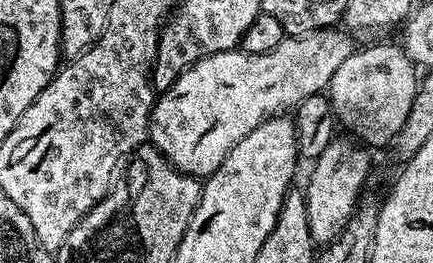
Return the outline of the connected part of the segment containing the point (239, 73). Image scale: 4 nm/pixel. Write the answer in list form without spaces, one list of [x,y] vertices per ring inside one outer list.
[[[328,27],[326,29],[314,29],[311,33],[300,33],[298,35],[287,35],[281,43],[277,43],[277,47],[268,53],[261,55],[253,55],[252,53],[244,53],[242,48],[236,47],[218,53],[217,55],[209,55],[202,57],[197,63],[182,73],[168,89],[162,90],[155,98],[155,105],[151,108],[151,127],[149,130],[150,144],[168,161],[173,168],[178,169],[181,173],[188,173],[190,177],[206,179],[210,177],[213,171],[217,171],[217,167],[221,167],[221,163],[225,163],[225,155],[229,155],[229,151],[233,147],[237,147],[237,143],[241,143],[241,139],[245,139],[245,135],[249,135],[249,131],[253,131],[258,125],[269,117],[278,117],[286,114],[288,111],[294,110],[295,106],[300,105],[305,99],[309,99],[309,95],[317,95],[324,92],[330,86],[333,75],[337,71],[337,67],[341,67],[341,63],[345,63],[345,59],[349,59],[349,55],[354,53],[357,45],[351,42],[352,34],[343,27]]]

